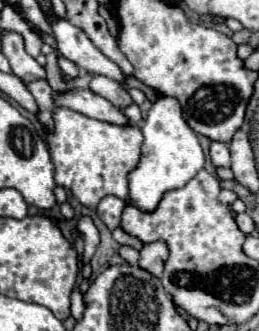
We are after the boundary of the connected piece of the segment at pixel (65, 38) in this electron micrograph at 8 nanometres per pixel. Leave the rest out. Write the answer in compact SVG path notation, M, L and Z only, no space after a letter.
M56 19L52 23L52 29L54 29L54 37L58 41L58 51L74 61L80 69L92 73L92 75L106 75L114 81L120 81L120 83L126 83L126 77L122 73L122 69L114 63L114 61L108 61L108 57L104 57L94 45L92 41L86 37L86 33L68 23L68 21L62 21L62 19Z

